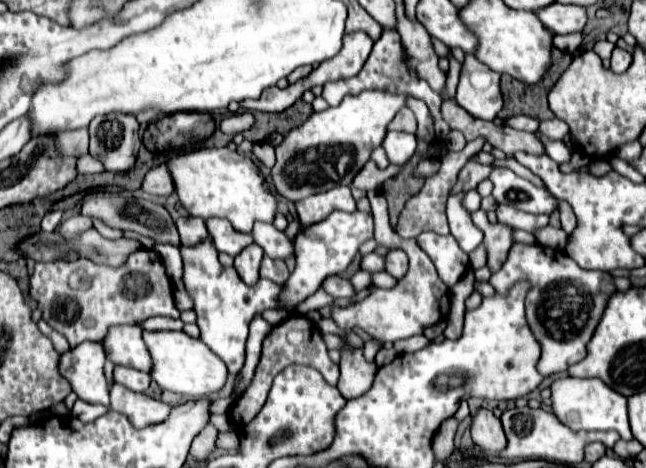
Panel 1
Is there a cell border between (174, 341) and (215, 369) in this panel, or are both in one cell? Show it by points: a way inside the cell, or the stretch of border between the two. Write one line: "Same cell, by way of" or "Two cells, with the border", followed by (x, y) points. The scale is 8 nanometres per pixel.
Same cell, by way of (192, 360)

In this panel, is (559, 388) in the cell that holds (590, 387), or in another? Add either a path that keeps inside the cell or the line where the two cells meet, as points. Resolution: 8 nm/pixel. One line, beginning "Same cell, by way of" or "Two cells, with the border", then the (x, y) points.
Same cell, by way of (574, 390)

